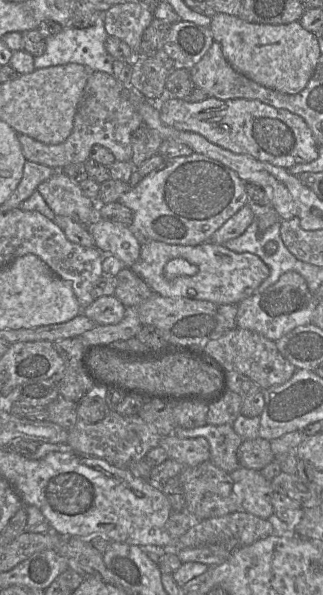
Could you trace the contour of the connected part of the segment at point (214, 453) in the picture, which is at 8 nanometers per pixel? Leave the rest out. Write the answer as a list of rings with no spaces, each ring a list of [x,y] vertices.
[[[206,423],[192,429],[176,426],[173,434],[179,438],[204,437],[210,446],[210,462],[227,473],[239,467],[237,450],[243,439],[234,431],[232,424],[210,425]]]

